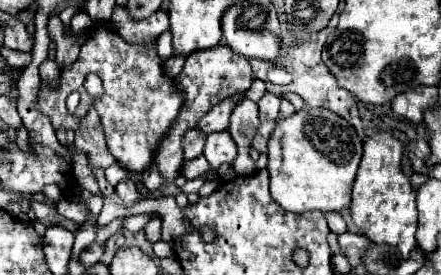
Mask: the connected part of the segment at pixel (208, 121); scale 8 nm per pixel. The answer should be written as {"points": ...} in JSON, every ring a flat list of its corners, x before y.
{"points":[[235,96,235,98,227,100,227,102,221,102,219,106,211,108,211,112,207,112,207,116,203,116,203,118,199,120,199,124,197,124,199,132,207,136,207,134,213,134,213,132,225,130,225,128,227,128,227,120,229,120,235,104,237,104,241,98,243,98,243,96]]}

